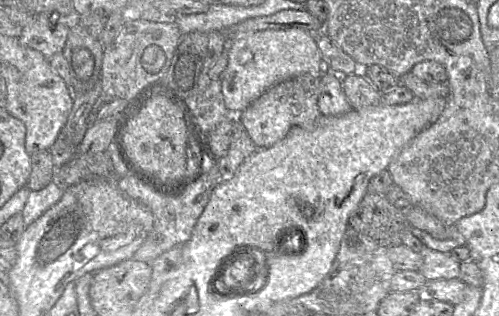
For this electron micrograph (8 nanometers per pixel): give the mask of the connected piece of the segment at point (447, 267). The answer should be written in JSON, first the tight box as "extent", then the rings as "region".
{"extent":[417,247,461,281],"region":[[[427,247],[417,253],[423,256],[423,264],[419,272],[427,281],[459,278],[461,263],[453,259],[450,253],[439,252]]]}

